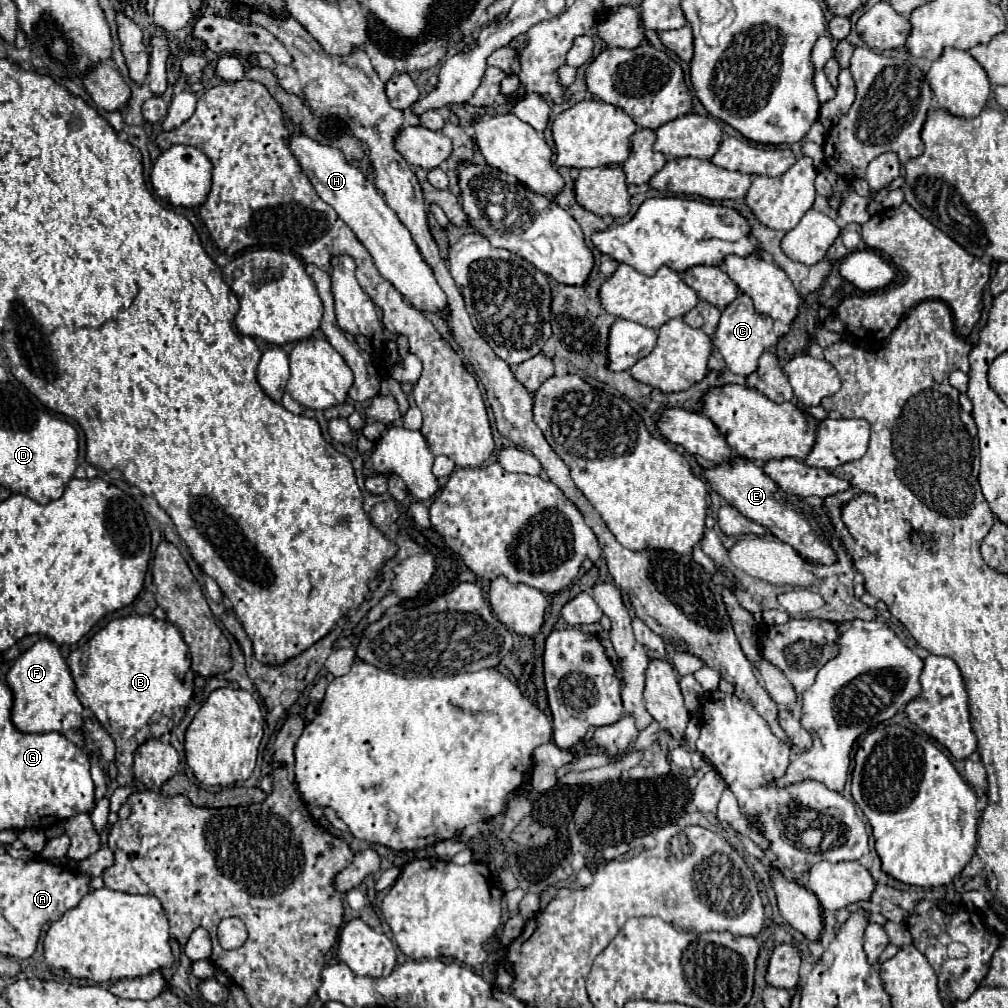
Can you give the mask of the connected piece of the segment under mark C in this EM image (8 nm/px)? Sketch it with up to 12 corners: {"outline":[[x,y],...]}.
{"outline":[[748,295],[722,311],[714,345],[748,377],[778,343]]}

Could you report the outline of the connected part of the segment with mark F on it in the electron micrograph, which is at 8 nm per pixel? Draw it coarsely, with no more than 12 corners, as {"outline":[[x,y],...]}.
{"outline":[[40,639],[10,667],[22,733],[82,727],[66,659]]}

